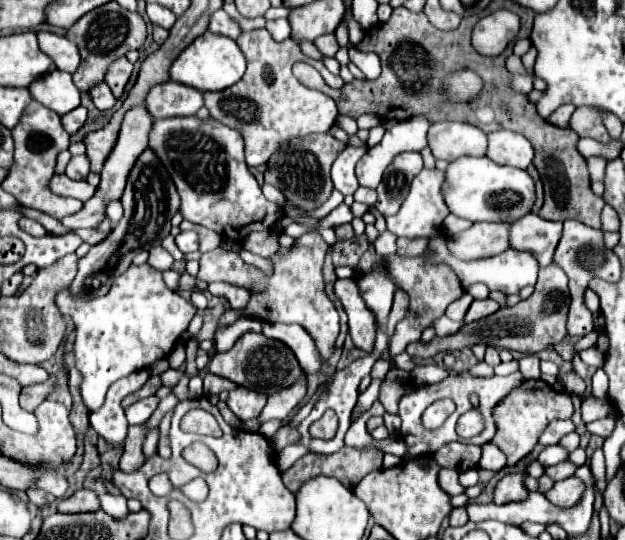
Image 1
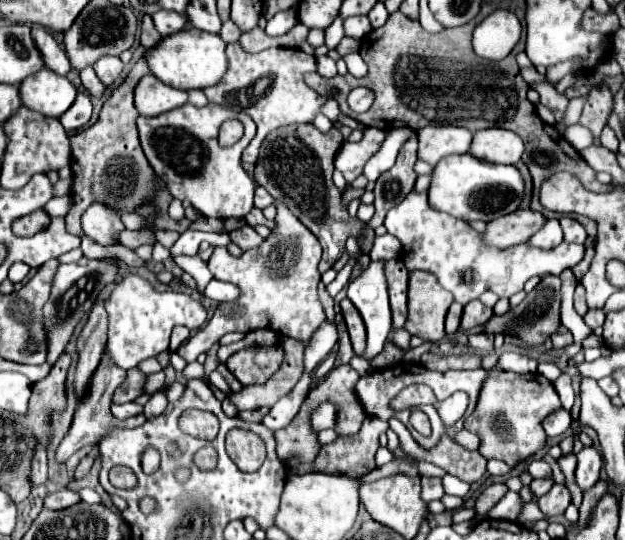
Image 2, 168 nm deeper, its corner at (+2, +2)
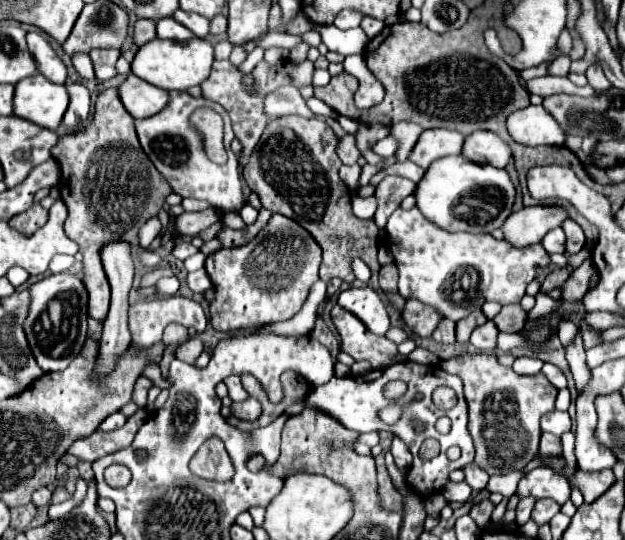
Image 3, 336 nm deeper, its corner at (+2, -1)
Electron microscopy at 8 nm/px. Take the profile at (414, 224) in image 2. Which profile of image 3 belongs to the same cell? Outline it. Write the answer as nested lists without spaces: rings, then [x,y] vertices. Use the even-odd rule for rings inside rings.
[[[401,206],[389,216],[387,246],[399,268],[399,294],[431,304],[455,322],[481,308],[487,300],[519,304],[537,272],[551,266],[549,254],[541,244],[513,248],[505,240],[495,240],[491,234],[447,232],[425,220],[417,208],[403,210]]]

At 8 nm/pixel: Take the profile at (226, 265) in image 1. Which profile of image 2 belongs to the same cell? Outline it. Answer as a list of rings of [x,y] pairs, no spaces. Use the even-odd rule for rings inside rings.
[[[283,203],[275,205],[275,227],[271,229],[271,235],[261,243],[261,247],[249,249],[241,257],[229,255],[225,247],[217,247],[213,251],[209,259],[213,278],[237,285],[241,293],[233,303],[219,303],[211,321],[177,349],[177,355],[181,355],[187,363],[195,361],[201,353],[207,353],[213,343],[217,343],[225,333],[231,331],[247,333],[265,327],[307,343],[313,331],[327,319],[317,295],[321,279],[321,273],[317,271],[321,245],[317,237],[309,229],[305,229],[305,225],[301,225],[301,221]]]

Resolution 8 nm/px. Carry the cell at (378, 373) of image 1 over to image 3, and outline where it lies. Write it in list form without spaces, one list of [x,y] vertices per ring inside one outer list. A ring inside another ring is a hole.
[[[387,264],[379,270],[379,286],[387,294],[397,294],[397,266]]]

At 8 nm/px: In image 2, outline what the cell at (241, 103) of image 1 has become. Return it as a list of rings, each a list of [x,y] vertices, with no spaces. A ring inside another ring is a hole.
[[[231,43],[225,49],[229,57],[229,69],[217,85],[205,87],[203,93],[211,103],[217,103],[227,109],[245,111],[257,125],[257,135],[251,139],[243,151],[245,163],[255,163],[259,155],[261,141],[265,135],[281,125],[289,123],[311,123],[313,117],[321,111],[321,105],[327,101],[321,95],[315,95],[313,89],[305,85],[305,73],[317,69],[315,57],[303,53],[301,49],[271,47],[261,53],[245,53],[239,43]]]

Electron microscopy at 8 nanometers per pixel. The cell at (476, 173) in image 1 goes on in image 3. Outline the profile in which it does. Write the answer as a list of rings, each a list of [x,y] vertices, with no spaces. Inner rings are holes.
[[[445,156],[433,162],[415,190],[421,214],[449,232],[491,232],[501,228],[515,204],[515,186],[509,174],[493,166],[477,166],[463,156]]]

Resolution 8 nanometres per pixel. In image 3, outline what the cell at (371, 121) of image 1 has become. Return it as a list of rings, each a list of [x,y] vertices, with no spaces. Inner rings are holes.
[[[309,98],[309,100],[307,100],[307,106],[309,106],[317,116],[325,116],[325,118],[337,118],[337,116],[339,116],[333,108],[329,108],[325,102],[321,102],[321,100],[317,100],[317,98]]]

